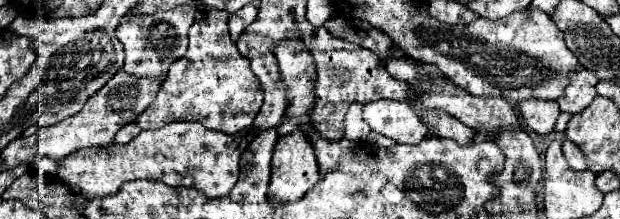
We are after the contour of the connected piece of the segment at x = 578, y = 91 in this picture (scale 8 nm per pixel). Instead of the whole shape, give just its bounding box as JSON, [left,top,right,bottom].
[556,69,600,115]

